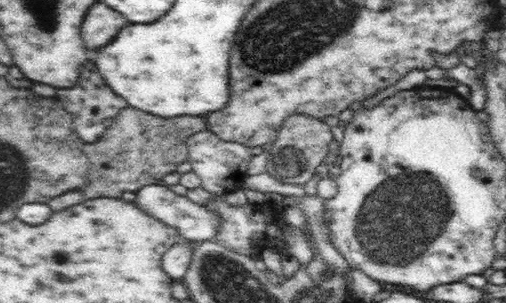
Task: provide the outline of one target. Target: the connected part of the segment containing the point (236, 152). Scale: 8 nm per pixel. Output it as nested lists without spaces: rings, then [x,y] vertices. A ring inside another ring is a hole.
[[[207,130],[192,134],[186,140],[187,156],[185,160],[190,163],[192,171],[198,178],[202,178],[202,188],[206,192],[217,195],[226,195],[228,190],[238,190],[236,180],[224,178],[244,178],[253,155],[249,146],[238,142],[225,142],[219,140],[212,132]]]

